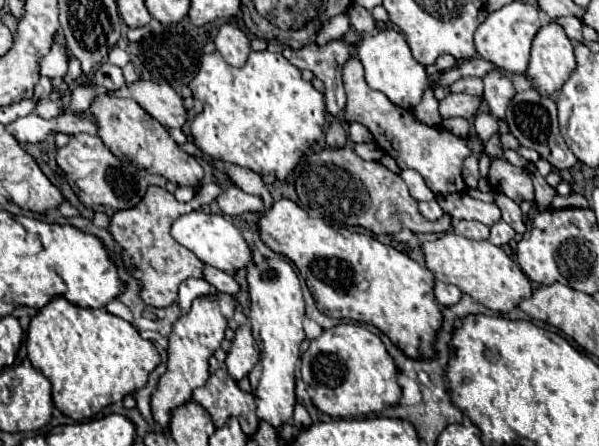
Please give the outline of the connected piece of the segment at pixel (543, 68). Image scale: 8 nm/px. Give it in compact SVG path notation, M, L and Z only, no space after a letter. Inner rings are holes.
M556 22L540 28L532 42L532 56L528 66L532 86L540 94L554 94L562 88L574 68L574 46L564 28Z

